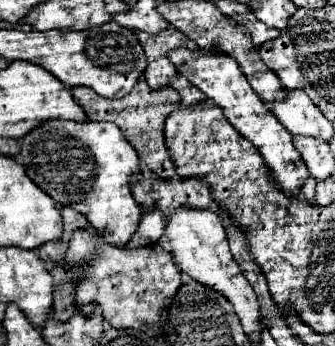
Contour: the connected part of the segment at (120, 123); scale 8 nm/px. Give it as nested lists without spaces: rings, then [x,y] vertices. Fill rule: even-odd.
[[[144,78],[142,82],[138,82],[134,86],[134,90],[120,100],[108,100],[102,98],[98,94],[94,94],[94,90],[88,88],[72,88],[74,100],[84,108],[88,120],[94,122],[112,122],[116,124],[124,138],[134,146],[134,150],[140,156],[140,162],[156,176],[162,180],[170,180],[176,174],[176,168],[170,160],[170,154],[166,150],[166,142],[164,142],[164,122],[168,118],[168,114],[180,104],[180,94],[174,88],[162,88],[162,90],[150,90],[150,86],[146,86]]]

